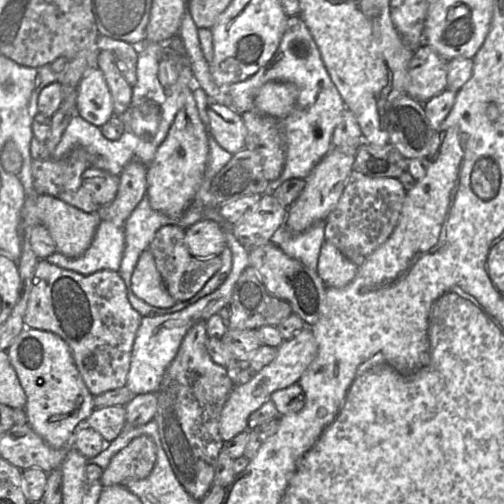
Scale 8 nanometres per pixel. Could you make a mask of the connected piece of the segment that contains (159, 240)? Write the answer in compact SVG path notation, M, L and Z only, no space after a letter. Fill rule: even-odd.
M178 225L162 226L148 247L168 293L177 303L192 298L221 267L219 256L207 259L191 256L184 243L185 231Z

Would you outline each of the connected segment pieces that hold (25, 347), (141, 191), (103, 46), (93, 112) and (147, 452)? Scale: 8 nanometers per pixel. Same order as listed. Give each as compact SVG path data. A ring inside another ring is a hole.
M25 328L7 353L27 397L28 424L51 447L72 446L76 430L85 425L95 406L94 396L82 379L68 344L55 333Z
M136 160L128 163L119 175L119 187L114 200L97 211L101 220L124 226L125 221L146 195L146 177L146 165Z
M100 36L96 41L99 51L108 51L120 74L133 88L137 83L138 46Z
M89 69L77 87L75 113L101 128L114 116L111 93L100 69Z
M141 435L118 451L103 469L102 486L122 484L149 476L156 463L156 446L151 438Z

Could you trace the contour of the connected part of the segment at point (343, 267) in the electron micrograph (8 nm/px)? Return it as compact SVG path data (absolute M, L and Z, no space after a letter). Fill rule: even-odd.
M326 241L323 243L316 271L326 287L347 286L354 280L357 269L335 246Z

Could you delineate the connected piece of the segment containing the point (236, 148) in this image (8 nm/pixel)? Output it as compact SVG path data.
M210 102L207 107L209 133L226 152L234 155L245 148L246 127L232 107Z

